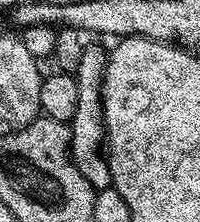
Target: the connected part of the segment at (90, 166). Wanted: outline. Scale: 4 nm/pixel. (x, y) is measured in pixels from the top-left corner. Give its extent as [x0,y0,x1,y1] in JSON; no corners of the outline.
[70,44,112,190]

